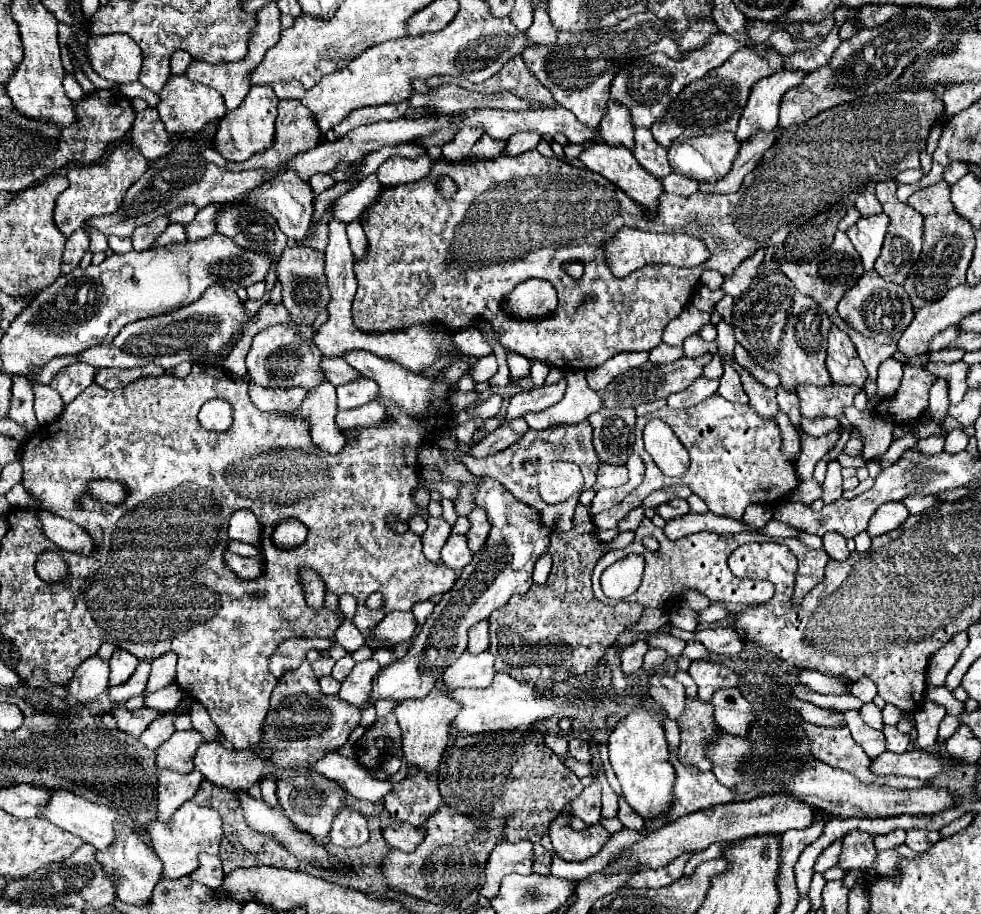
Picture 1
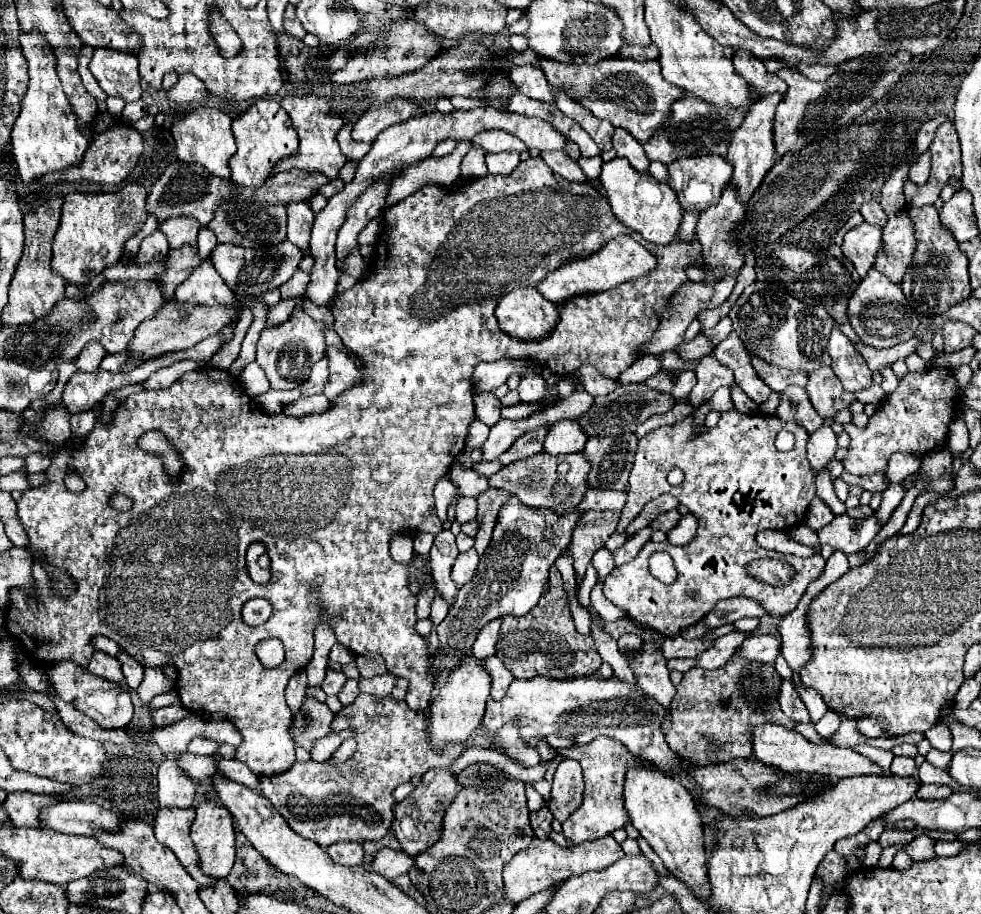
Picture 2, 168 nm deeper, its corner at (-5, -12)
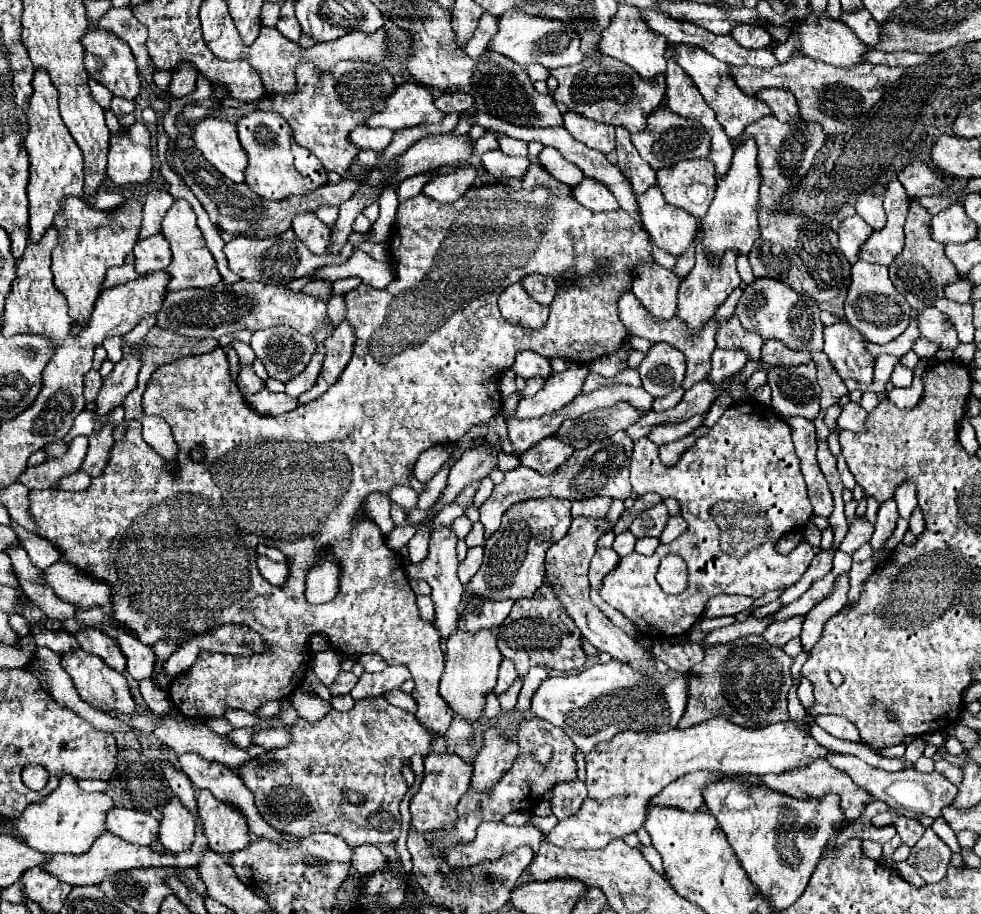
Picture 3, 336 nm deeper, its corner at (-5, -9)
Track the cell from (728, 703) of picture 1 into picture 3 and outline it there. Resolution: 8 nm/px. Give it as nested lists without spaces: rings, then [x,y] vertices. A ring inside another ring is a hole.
[[[837,753],[827,757],[827,761],[831,765],[835,765],[839,771],[845,771],[847,775],[851,775],[851,779],[857,785],[865,787],[871,793],[873,801],[881,799],[895,809],[909,809],[909,811],[921,813],[921,815],[931,817],[931,819],[939,819],[941,809],[951,805],[955,795],[957,795],[957,787],[935,771],[933,773],[921,773],[921,771],[915,771],[915,769],[903,769],[903,771],[897,771],[897,773],[889,773],[889,771],[883,771],[883,769],[871,767],[865,761],[853,757],[853,755],[837,755]]]

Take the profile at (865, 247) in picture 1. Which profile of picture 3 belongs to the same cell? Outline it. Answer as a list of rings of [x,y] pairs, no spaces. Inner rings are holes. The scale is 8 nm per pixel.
[[[853,215],[853,217],[847,217],[845,221],[841,221],[839,231],[837,231],[839,247],[849,263],[859,261],[857,253],[859,253],[863,241],[867,241],[867,237],[871,233],[873,233],[873,229],[859,215]]]

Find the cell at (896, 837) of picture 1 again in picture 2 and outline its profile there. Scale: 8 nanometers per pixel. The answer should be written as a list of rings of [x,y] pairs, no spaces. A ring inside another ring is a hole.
[[[927,834],[913,838],[913,840],[905,846],[905,852],[907,852],[915,862],[935,858],[935,854],[933,854],[933,840],[931,840]]]

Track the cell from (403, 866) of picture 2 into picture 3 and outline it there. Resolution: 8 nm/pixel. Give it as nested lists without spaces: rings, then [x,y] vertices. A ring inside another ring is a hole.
[[[361,845],[353,849],[353,857],[351,857],[351,865],[357,873],[361,875],[369,875],[377,869],[387,867],[387,857],[373,845]]]

